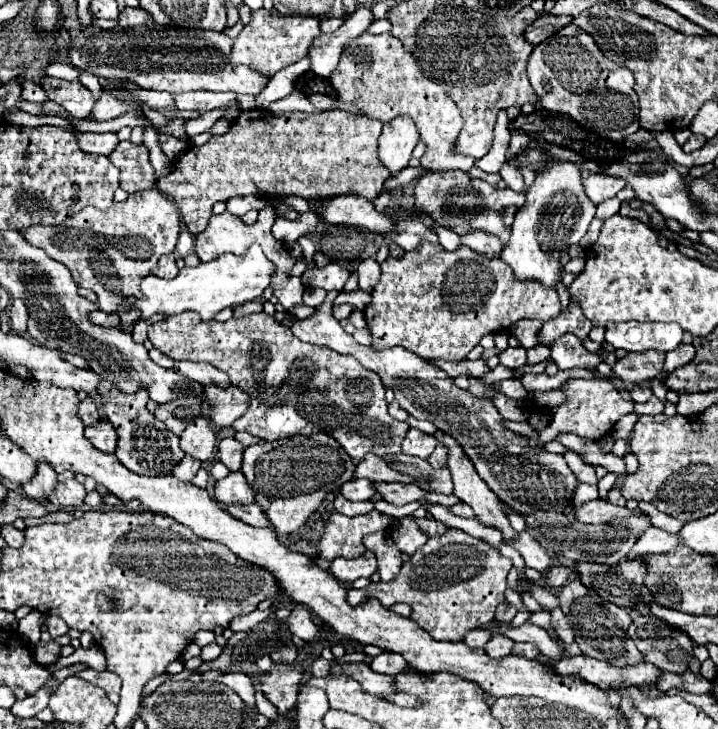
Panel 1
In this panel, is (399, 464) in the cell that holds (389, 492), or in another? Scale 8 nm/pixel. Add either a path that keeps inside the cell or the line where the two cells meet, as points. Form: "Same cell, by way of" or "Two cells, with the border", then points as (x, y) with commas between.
Two cells, with the border (375, 483), (400, 482), (403, 484), (414, 484), (420, 486), (423, 490), (427, 490), (427, 492), (430, 493)

